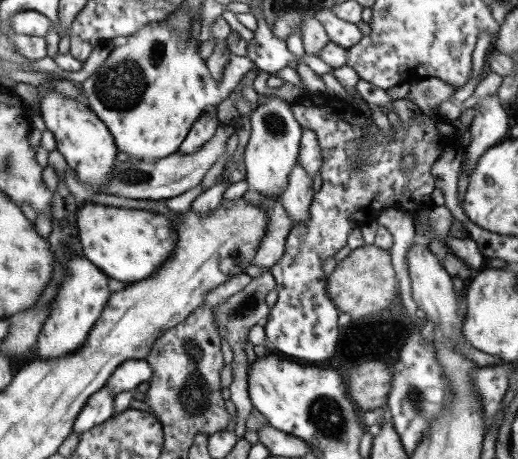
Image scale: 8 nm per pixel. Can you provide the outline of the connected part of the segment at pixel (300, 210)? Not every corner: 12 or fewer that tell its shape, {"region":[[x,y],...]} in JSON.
{"region":[[297,160],[280,204],[294,226],[309,219],[311,177]]}

